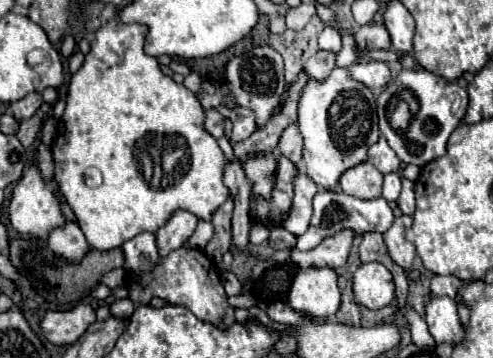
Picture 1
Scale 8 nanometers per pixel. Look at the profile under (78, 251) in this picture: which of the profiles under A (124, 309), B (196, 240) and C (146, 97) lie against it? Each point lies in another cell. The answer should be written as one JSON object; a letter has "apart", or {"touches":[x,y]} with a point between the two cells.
{"A":"apart","B":"apart","C":{"touches":[82,232]}}

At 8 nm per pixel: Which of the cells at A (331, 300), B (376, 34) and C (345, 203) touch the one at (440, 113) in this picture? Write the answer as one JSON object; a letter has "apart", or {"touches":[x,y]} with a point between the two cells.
{"A":"apart","B":"apart","C":"apart"}

